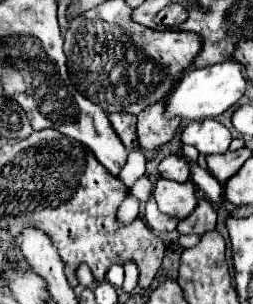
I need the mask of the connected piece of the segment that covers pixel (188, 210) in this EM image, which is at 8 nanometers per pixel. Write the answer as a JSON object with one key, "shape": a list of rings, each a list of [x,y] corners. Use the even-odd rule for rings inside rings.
{"shape":[[[160,178],[156,182],[154,198],[156,198],[160,212],[174,216],[178,220],[188,218],[192,214],[192,210],[196,208],[196,202],[198,202],[192,182],[178,184],[178,182],[164,180],[164,178]]]}

